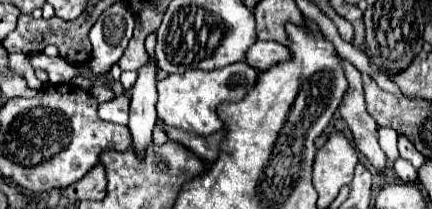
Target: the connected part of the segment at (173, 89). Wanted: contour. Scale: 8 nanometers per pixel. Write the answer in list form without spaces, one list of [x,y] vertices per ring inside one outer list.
[[[243,61],[233,63],[225,69],[213,69],[213,71],[193,69],[181,75],[167,75],[157,83],[157,91],[159,91],[157,115],[169,127],[193,131],[197,135],[215,133],[223,127],[221,119],[215,113],[215,107],[223,101],[241,101],[245,93],[255,85],[255,81],[257,81],[257,71]]]

